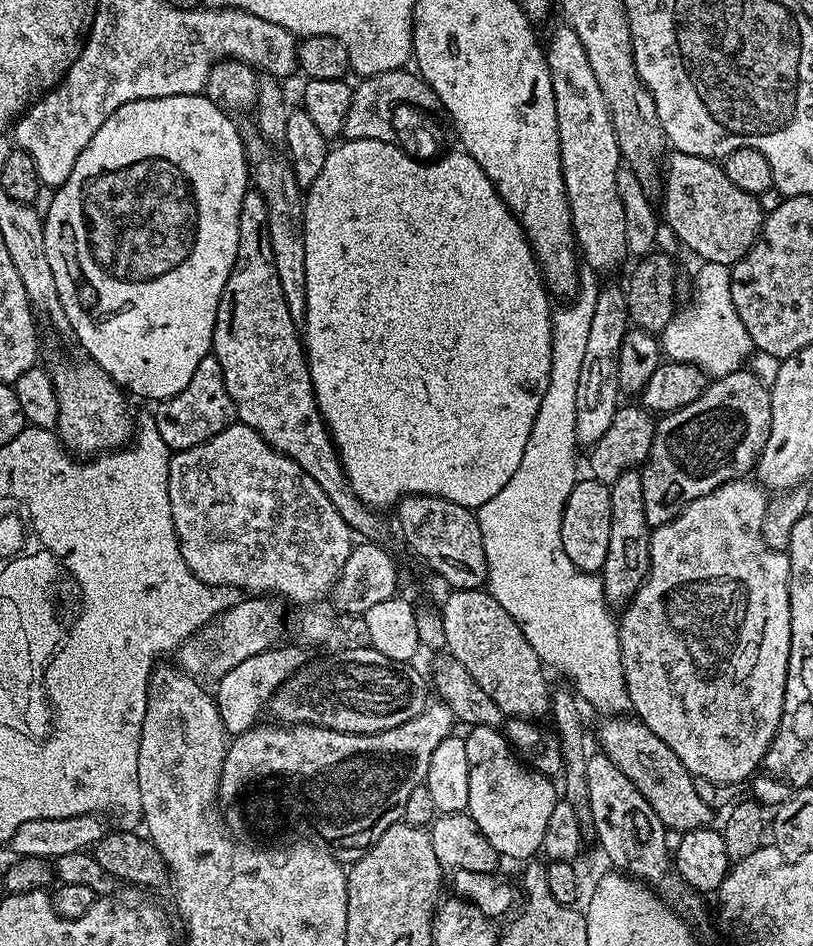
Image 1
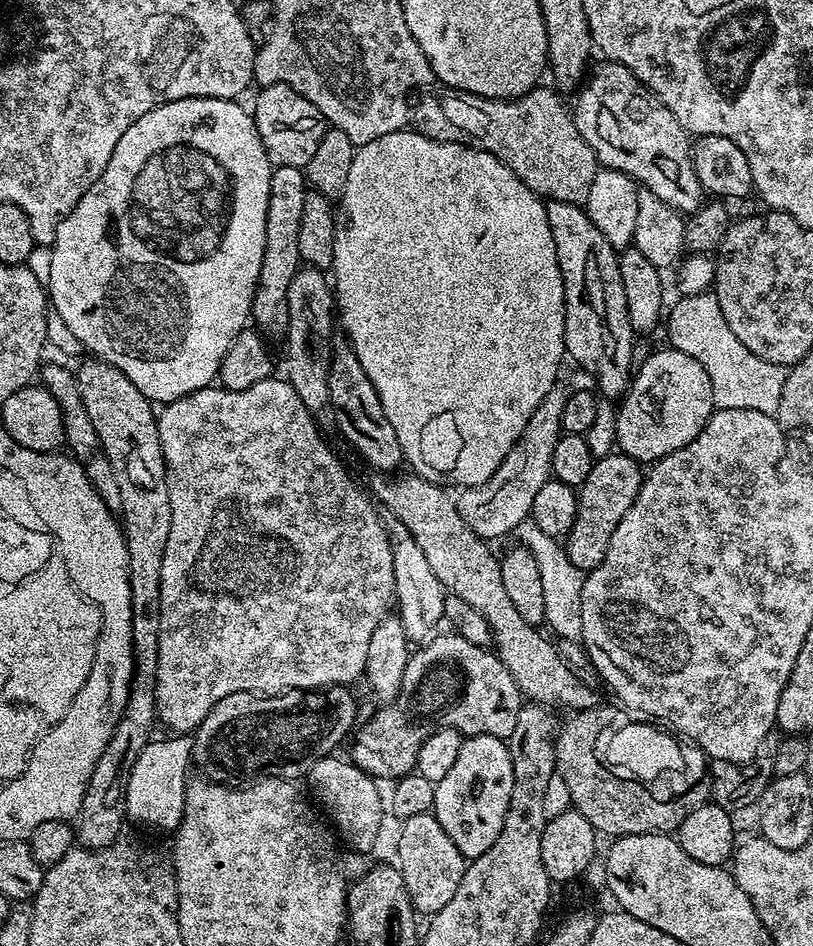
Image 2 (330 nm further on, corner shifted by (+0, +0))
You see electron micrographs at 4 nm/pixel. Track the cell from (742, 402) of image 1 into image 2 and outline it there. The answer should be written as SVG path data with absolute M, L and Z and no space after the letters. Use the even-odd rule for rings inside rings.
M612 450L609 456L601 460L599 457L593 463L590 474L586 474L586 482L582 482L578 489L578 514L566 537L566 551L574 566L591 570L606 558L606 550L610 547L614 530L618 530L618 522L622 522L626 510L634 506L634 498L638 498L641 479L641 465L619 450Z

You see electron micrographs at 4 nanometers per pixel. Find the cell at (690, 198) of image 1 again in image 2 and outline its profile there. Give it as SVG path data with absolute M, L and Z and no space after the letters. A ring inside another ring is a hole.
M613 60L600 62L597 68L595 65L591 69L575 96L572 121L578 126L578 134L590 142L590 150L594 150L600 168L626 174L676 212L691 214L700 209L706 193L694 172L693 141L689 132L626 66Z

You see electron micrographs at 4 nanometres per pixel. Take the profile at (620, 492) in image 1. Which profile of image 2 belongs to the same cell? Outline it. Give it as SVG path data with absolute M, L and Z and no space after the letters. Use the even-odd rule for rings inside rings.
M550 200L544 209L564 279L564 351L576 359L581 373L592 377L597 389L600 387L606 395L619 397L628 391L634 375L634 333L626 310L626 290L622 290L617 249L602 238L602 230L590 222L581 205Z

